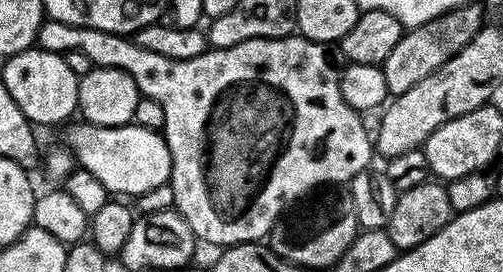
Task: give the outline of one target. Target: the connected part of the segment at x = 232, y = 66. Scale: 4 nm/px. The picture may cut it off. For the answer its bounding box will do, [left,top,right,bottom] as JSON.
[38,19,374,247]

